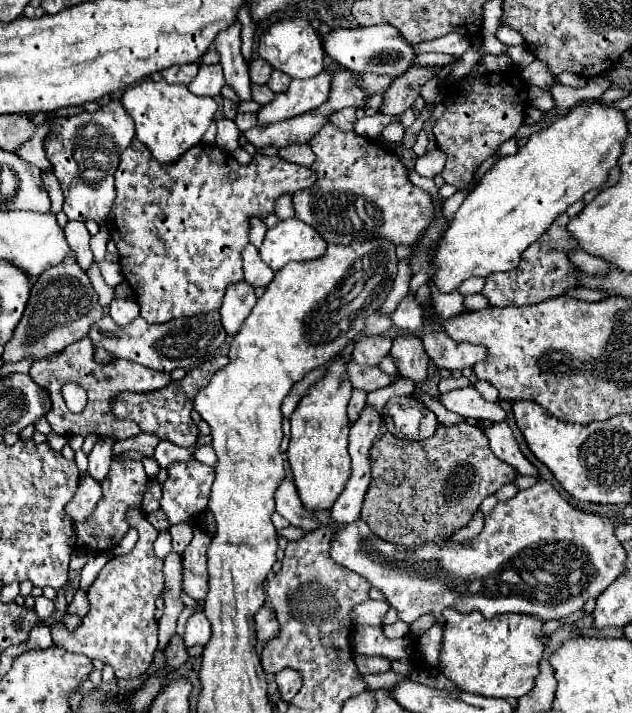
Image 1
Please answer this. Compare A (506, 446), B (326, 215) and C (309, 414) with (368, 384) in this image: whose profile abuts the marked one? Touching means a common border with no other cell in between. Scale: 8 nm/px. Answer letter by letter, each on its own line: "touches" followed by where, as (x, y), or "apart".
A: apart
B: apart
C: touches (348, 376)

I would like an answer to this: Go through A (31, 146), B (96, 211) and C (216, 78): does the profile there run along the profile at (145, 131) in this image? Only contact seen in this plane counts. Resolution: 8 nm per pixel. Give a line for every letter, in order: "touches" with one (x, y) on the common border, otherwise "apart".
A: apart
B: touches (128, 114)
C: touches (198, 95)

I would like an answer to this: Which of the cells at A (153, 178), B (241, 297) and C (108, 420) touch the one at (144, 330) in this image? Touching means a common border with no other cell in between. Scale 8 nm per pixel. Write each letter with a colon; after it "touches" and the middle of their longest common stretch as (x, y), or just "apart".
A: touches (176, 318)
B: touches (222, 324)
C: touches (142, 365)

